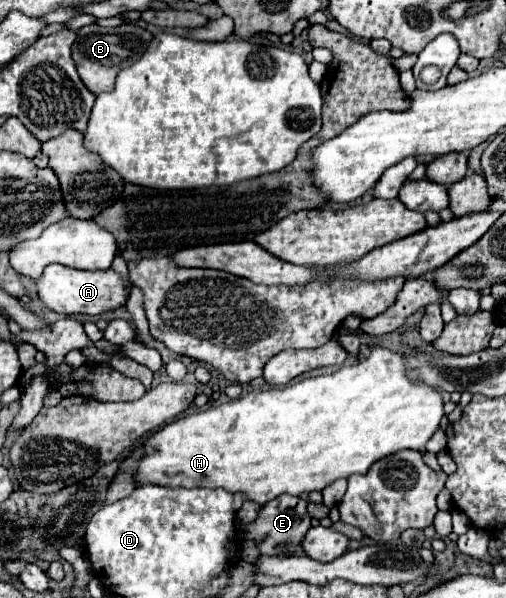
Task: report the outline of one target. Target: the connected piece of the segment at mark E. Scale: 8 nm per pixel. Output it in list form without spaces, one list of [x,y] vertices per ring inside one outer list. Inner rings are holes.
[[[280,494],[278,498],[270,500],[268,504],[262,506],[258,518],[244,526],[244,538],[248,540],[256,540],[260,554],[262,556],[280,556],[280,558],[288,558],[292,556],[292,552],[302,544],[306,532],[310,530],[310,514],[306,510],[308,502],[300,496],[290,496],[290,494]]]

